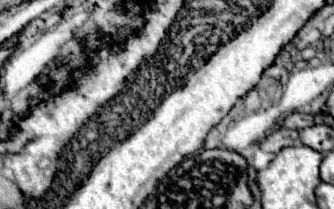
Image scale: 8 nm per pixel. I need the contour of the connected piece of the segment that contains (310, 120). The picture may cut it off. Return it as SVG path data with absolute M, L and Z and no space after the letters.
M301 112L289 114L283 122L283 126L293 128L293 130L301 130L301 128L307 128L307 126L313 126L313 124L315 124L315 116L313 114L301 114Z

